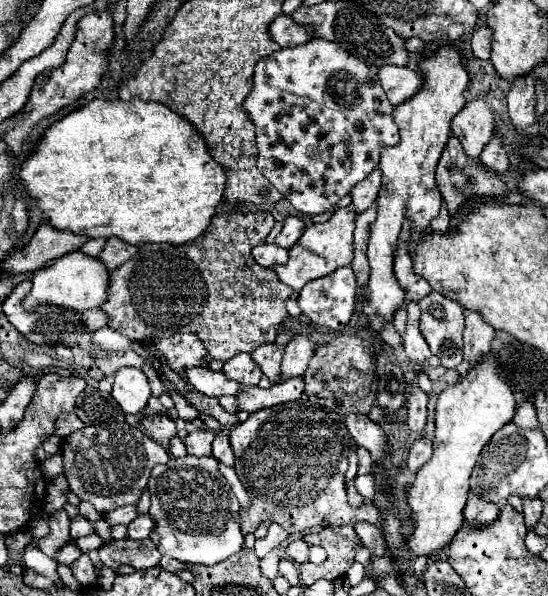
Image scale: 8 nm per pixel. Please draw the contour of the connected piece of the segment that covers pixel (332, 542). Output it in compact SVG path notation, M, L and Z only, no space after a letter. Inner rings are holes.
M321 531L321 533L311 533L303 537L305 541L319 545L327 551L327 559L317 565L327 573L327 579L337 579L341 575L347 573L349 565L355 561L355 543L359 541L357 533L329 533L329 531Z

